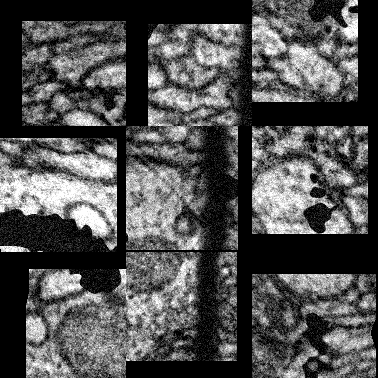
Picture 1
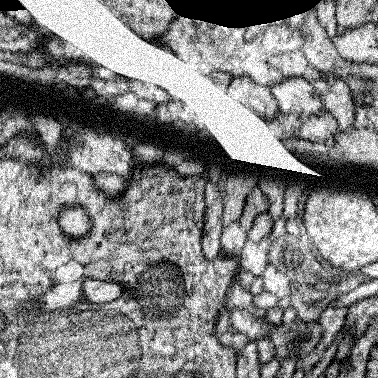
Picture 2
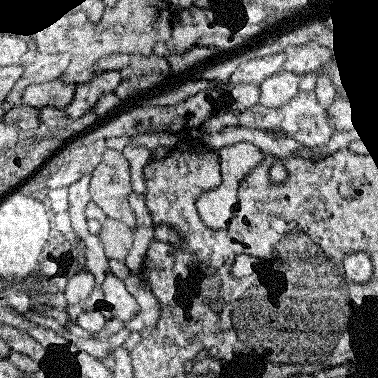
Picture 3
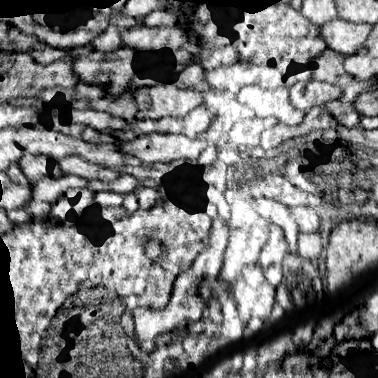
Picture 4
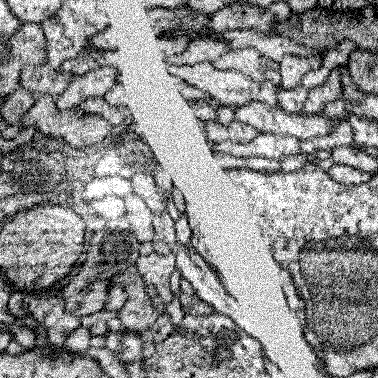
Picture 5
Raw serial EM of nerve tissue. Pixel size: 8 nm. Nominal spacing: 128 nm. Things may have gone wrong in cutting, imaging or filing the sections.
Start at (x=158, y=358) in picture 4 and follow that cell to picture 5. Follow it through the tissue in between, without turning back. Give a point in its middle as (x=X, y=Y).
(x=185, y=364)

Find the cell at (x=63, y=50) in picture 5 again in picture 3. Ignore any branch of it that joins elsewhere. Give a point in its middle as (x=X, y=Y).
(x=140, y=18)

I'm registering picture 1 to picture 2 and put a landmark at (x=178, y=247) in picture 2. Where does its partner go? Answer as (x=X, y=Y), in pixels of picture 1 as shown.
(x=173, y=235)

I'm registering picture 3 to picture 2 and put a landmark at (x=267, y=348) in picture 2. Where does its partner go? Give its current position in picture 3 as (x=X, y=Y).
(x=102, y=349)

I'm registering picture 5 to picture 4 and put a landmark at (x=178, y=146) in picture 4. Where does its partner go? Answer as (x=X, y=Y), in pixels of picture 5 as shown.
(x=248, y=106)

